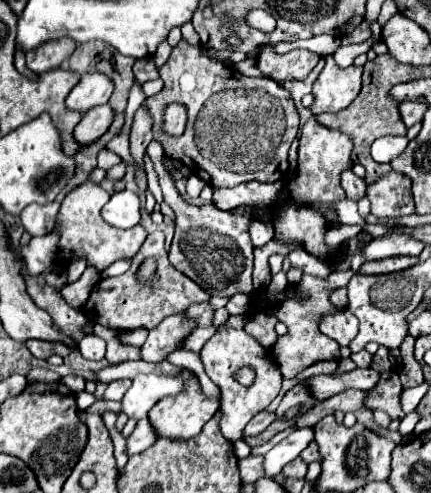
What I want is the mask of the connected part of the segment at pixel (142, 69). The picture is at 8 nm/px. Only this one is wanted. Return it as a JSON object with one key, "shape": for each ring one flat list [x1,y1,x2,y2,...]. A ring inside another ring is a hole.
{"shape":[[146,57,146,59,138,59,134,63,134,77,138,83,144,83,144,81,150,81,150,79,156,79,158,77,158,67,154,63,152,57]]}

